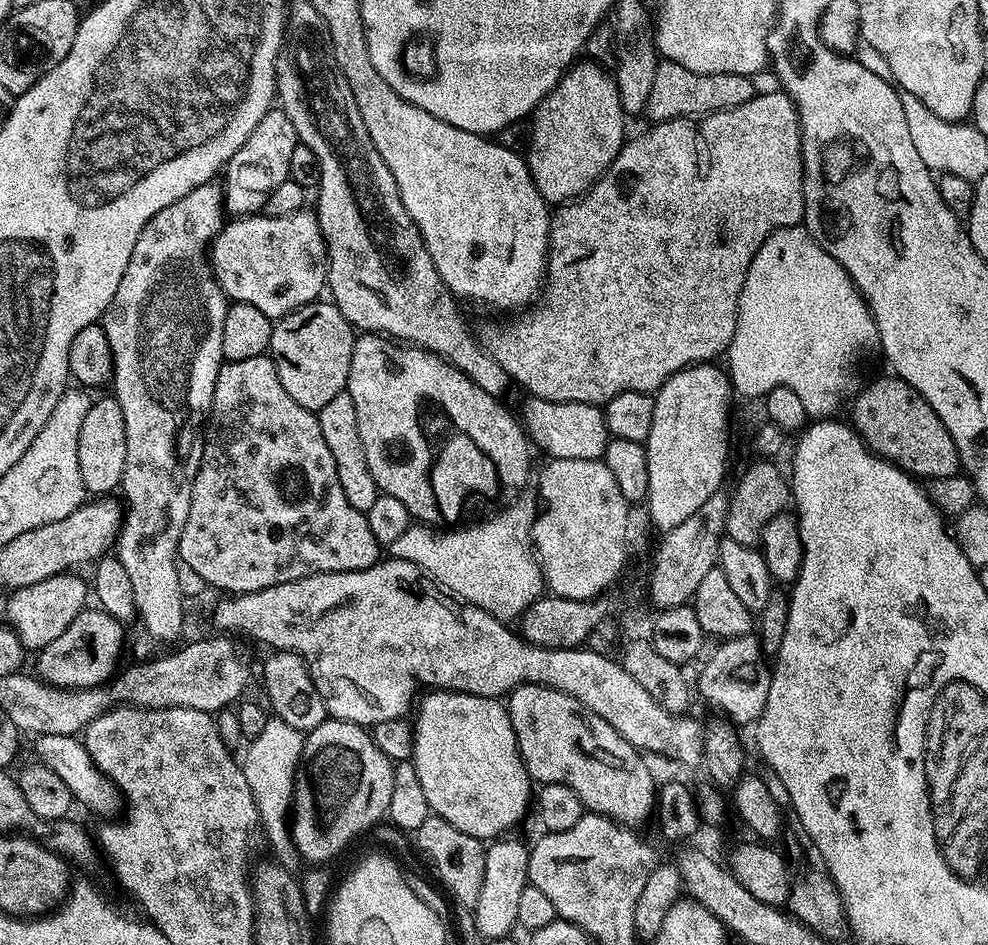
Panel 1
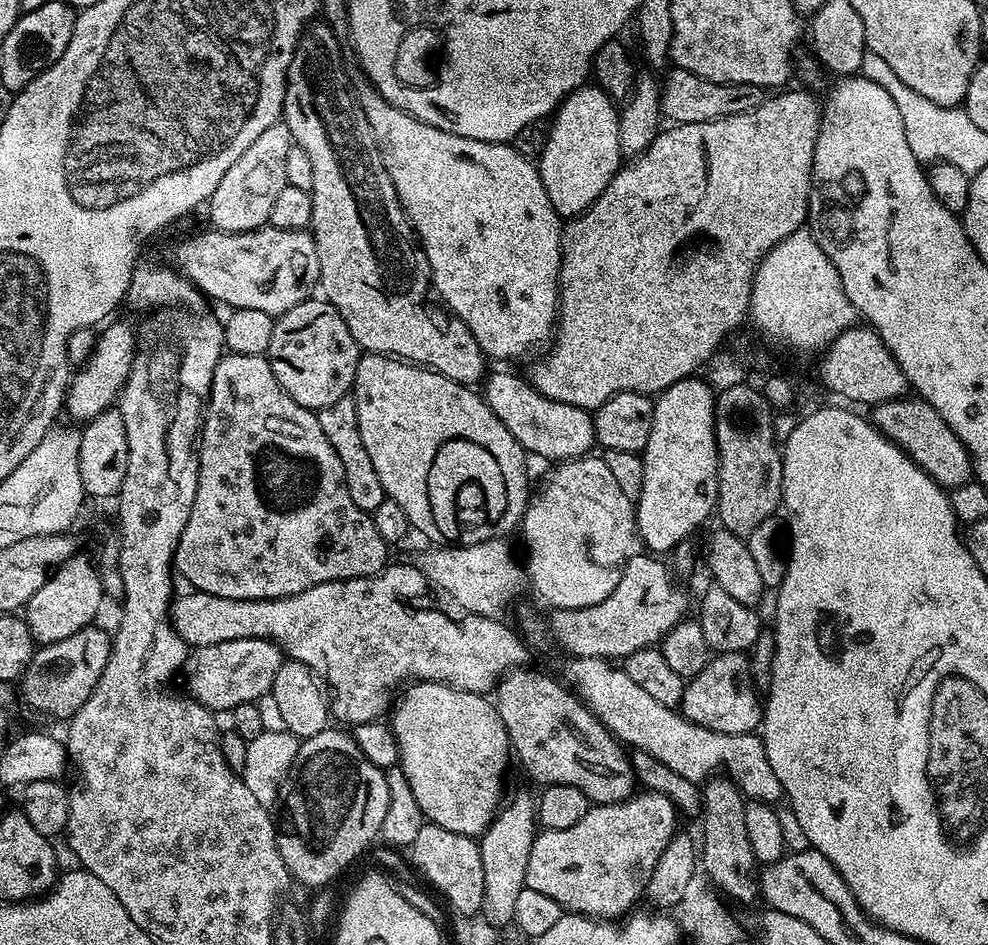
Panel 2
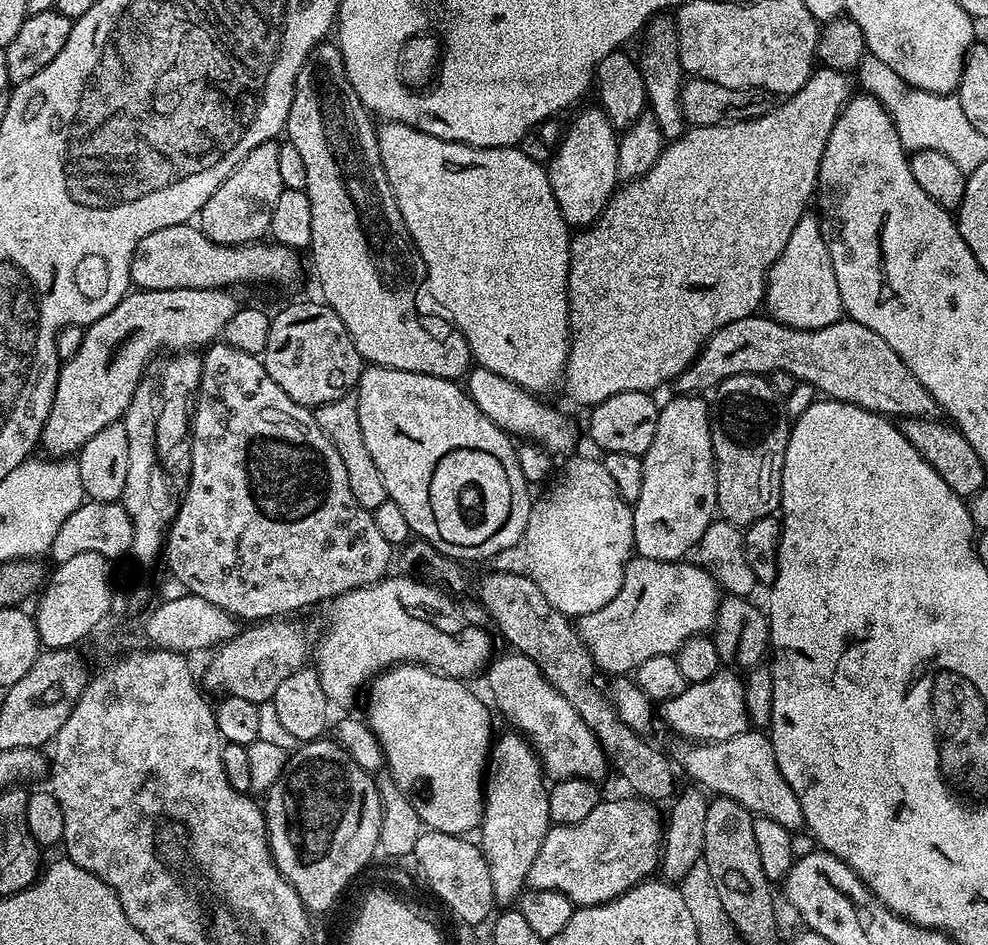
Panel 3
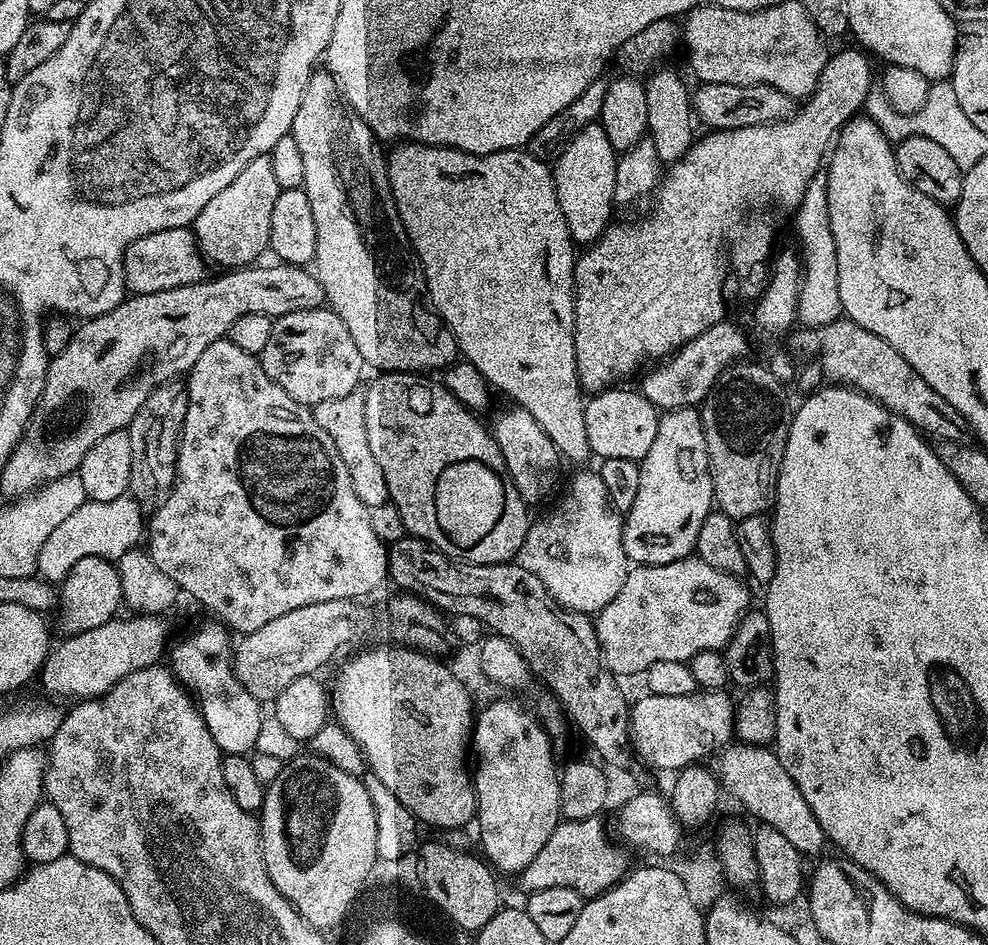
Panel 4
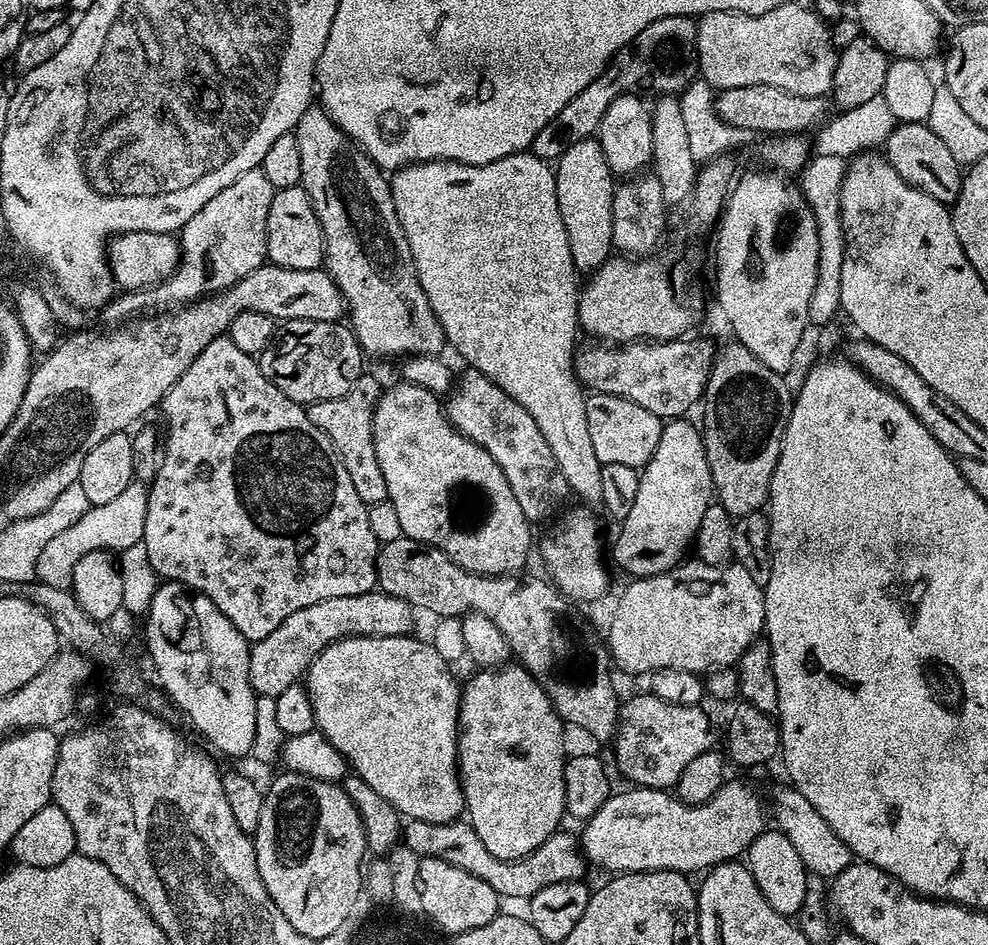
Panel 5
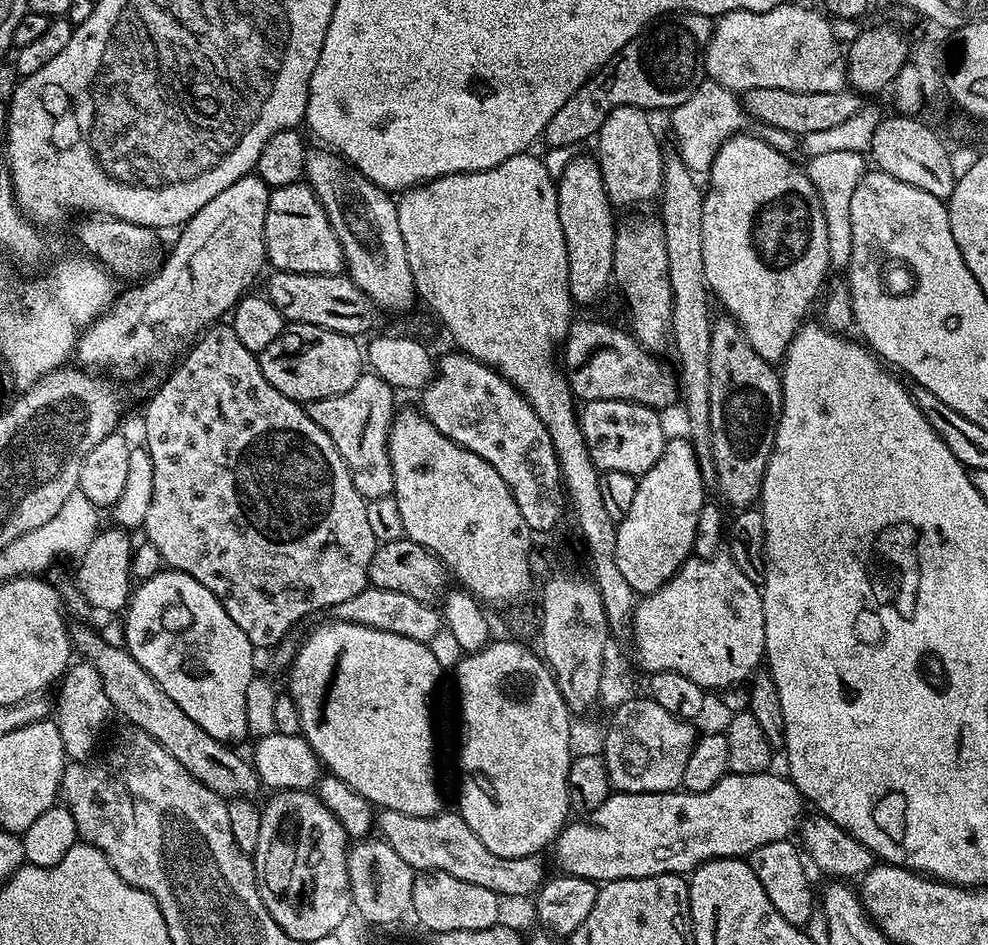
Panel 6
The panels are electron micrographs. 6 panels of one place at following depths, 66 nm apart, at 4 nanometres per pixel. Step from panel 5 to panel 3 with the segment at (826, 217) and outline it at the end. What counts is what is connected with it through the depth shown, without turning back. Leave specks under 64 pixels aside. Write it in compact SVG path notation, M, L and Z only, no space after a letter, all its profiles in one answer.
M805 214L794 226L786 250L768 269L766 308L772 319L789 328L821 328L838 322L845 315L842 294L838 294L838 278L830 262L828 241L822 231L819 215Z

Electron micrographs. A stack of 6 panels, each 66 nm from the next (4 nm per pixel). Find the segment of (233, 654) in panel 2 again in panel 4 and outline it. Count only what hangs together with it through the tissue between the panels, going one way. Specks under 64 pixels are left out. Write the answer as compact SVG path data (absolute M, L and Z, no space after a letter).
M335 600L334 602L314 602L314 606L298 606L298 610L290 610L290 614L282 614L282 618L273 618L261 626L259 630L243 633L234 648L234 667L236 677L254 694L258 701L276 700L294 678L302 678L319 673L320 667L339 650L343 644L350 644L359 636L364 636L372 628L372 614L367 603L360 600Z

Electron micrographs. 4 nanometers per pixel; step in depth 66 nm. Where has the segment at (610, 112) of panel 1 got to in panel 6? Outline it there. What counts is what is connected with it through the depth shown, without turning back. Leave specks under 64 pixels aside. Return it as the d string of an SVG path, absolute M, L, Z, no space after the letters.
M573 155L569 164L556 180L558 198L558 222L562 222L562 238L566 238L566 258L570 270L570 294L577 305L592 304L613 283L612 263L614 262L614 238L617 221L612 220L614 205L608 200L606 186L602 182L599 159Z

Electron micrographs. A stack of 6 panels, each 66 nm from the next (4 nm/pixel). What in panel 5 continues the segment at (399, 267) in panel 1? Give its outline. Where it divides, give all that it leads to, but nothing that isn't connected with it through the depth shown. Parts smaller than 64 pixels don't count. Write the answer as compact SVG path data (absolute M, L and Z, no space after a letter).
M308 107L306 114L302 114L302 118L296 123L294 131L298 138L298 150L302 153L302 178L300 179L300 184L304 191L308 193L310 202L316 211L318 222L322 226L322 234L324 235L323 267L338 286L338 290L342 290L346 312L350 317L350 327L361 349L363 349L369 357L400 356L399 358L407 358L410 356L434 356L443 353L446 348L444 331L438 322L438 318L434 314L434 310L430 306L430 302L426 298L426 294L422 290L422 286L418 282L414 258L410 254L410 242L406 242L406 234L402 230L402 226L398 222L398 214L394 210L394 198L392 197L392 185L389 177L369 158L367 152L365 152L356 141L350 139L350 137L329 118L328 113L324 111L323 107Z

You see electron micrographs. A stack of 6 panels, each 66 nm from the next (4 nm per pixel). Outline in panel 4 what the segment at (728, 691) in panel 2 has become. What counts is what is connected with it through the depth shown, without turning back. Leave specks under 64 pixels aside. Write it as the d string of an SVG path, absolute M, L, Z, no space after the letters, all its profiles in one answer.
M697 690L682 698L644 694L637 704L635 701L631 705L628 718L635 755L650 767L672 774L723 749L733 739L732 719L736 713L733 697L727 694L724 690Z

